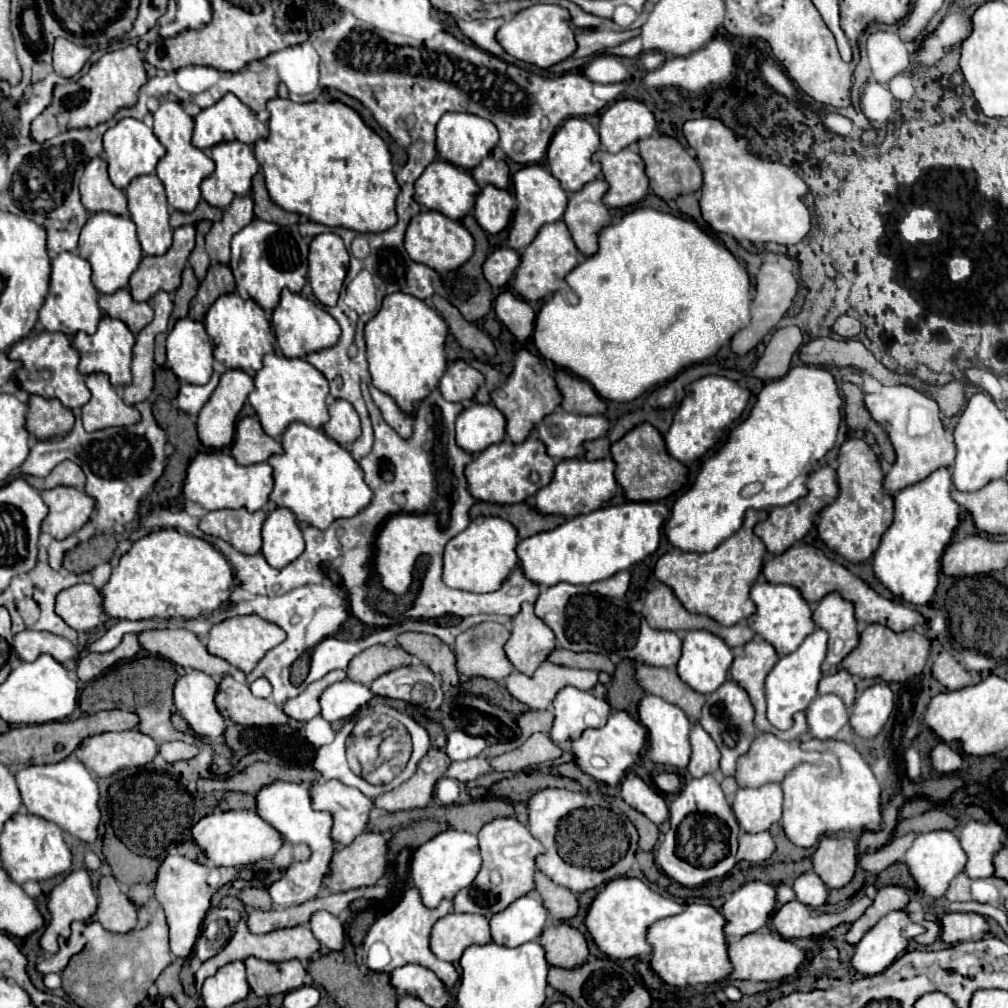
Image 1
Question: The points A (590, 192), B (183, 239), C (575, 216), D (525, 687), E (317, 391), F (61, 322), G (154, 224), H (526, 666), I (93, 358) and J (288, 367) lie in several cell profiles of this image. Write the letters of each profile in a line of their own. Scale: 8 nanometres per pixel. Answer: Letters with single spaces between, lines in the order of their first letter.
A C
B
D
E J
F
G
H
I

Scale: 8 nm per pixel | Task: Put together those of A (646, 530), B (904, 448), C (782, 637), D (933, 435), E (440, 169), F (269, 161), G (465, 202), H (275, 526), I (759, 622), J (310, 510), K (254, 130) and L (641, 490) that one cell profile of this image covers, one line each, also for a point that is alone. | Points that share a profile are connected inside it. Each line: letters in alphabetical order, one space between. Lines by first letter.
A
B D
C I
E G
F
H
J
K
L

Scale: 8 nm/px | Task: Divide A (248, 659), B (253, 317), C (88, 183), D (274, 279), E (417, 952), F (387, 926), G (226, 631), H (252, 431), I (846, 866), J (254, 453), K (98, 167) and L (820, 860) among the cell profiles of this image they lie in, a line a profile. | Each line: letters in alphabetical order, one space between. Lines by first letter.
A G
B
C K
D
E F
H J
I L

